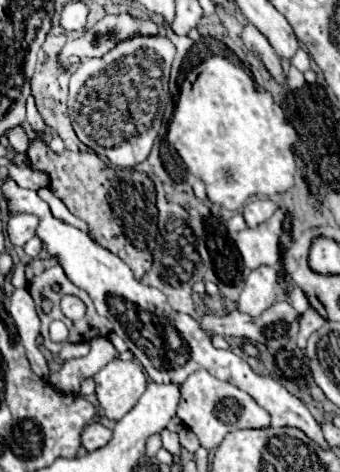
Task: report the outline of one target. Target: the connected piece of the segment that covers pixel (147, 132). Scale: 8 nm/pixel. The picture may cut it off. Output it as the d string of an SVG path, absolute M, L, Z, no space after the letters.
M160 33L160 35L134 35L134 37L128 37L128 39L120 41L112 51L108 51L108 53L102 57L102 63L104 63L104 65L84 65L84 61L82 61L80 67L76 69L76 73L72 73L72 77L70 77L70 95L68 95L68 113L70 113L72 123L78 127L78 129L74 129L76 135L78 135L78 139L80 139L86 147L90 147L94 153L108 157L108 161L110 161L112 165L116 165L116 167L134 167L134 165L142 163L142 161L150 155L152 145L154 145L154 139L156 139L156 135L158 135L158 131L160 131L160 127L162 127L164 109L166 109L166 103L168 103L168 99L170 99L170 95L168 95L168 77L170 77L170 65L172 65L174 55L176 55L174 43L172 43L164 33Z

